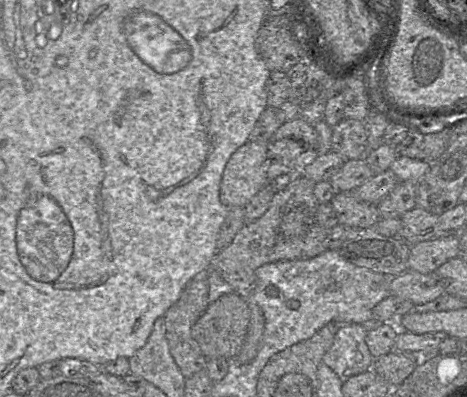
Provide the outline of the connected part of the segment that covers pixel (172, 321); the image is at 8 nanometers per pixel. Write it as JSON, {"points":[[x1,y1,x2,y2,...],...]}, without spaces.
{"points":[[209,269,193,277,185,286,180,299,164,315,166,338,169,349,183,376,187,379,206,369,207,358,191,335,193,325,200,319,209,306]]}

